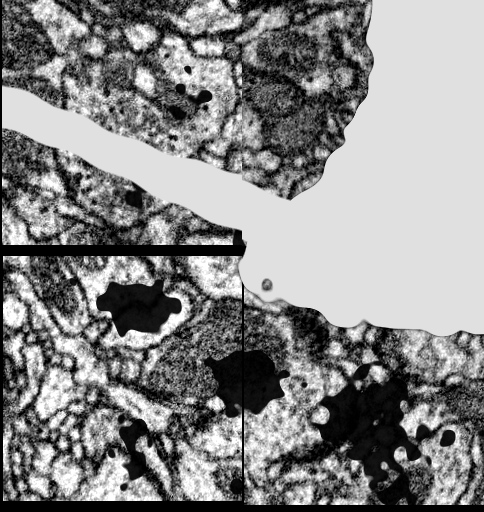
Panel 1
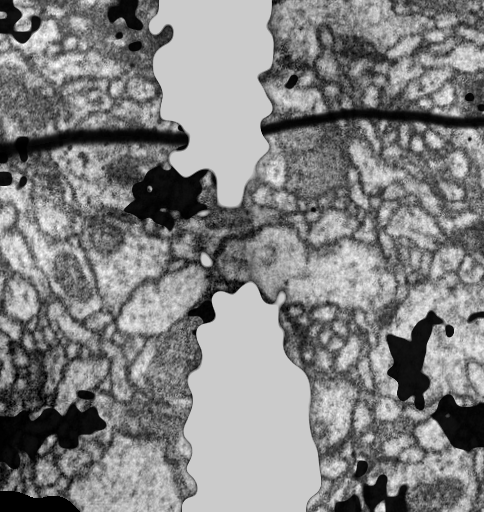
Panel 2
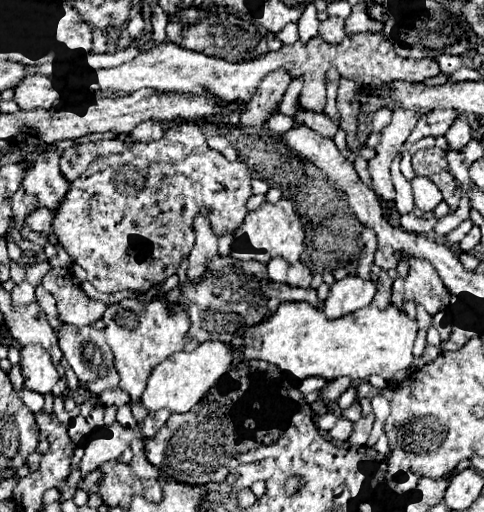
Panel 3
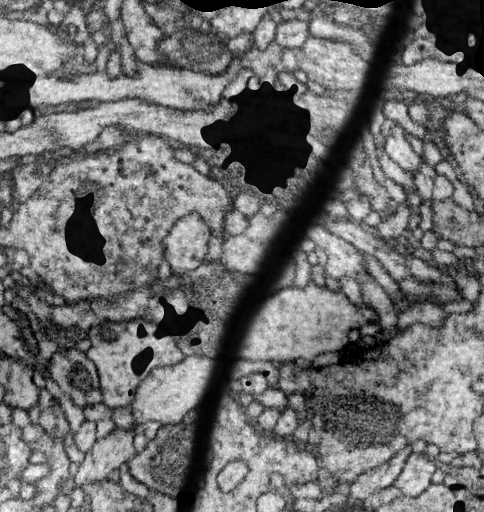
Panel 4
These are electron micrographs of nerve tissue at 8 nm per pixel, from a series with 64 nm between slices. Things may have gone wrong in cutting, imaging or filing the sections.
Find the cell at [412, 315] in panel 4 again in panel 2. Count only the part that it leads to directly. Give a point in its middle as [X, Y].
[449, 257]

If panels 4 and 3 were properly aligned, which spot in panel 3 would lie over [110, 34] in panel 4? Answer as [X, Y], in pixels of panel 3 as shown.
[149, 21]

